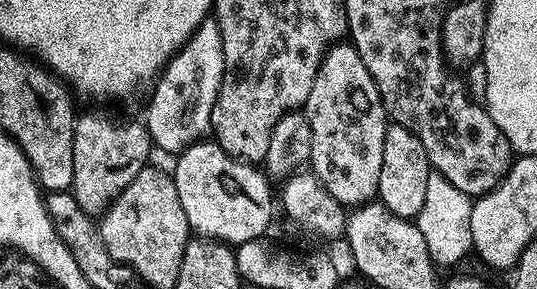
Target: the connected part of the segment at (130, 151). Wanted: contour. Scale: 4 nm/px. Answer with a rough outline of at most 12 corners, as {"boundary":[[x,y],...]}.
{"boundary":[[78,117],[71,193],[102,217],[153,153],[146,123]]}

